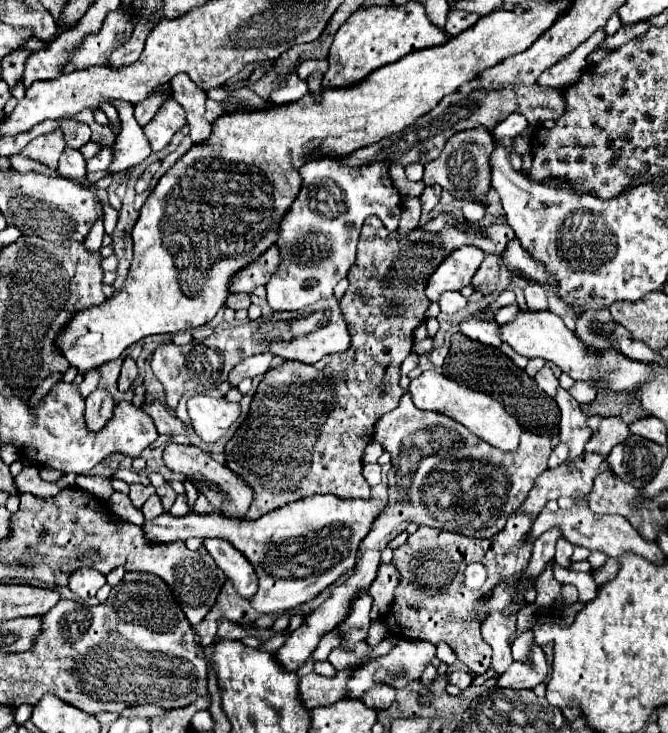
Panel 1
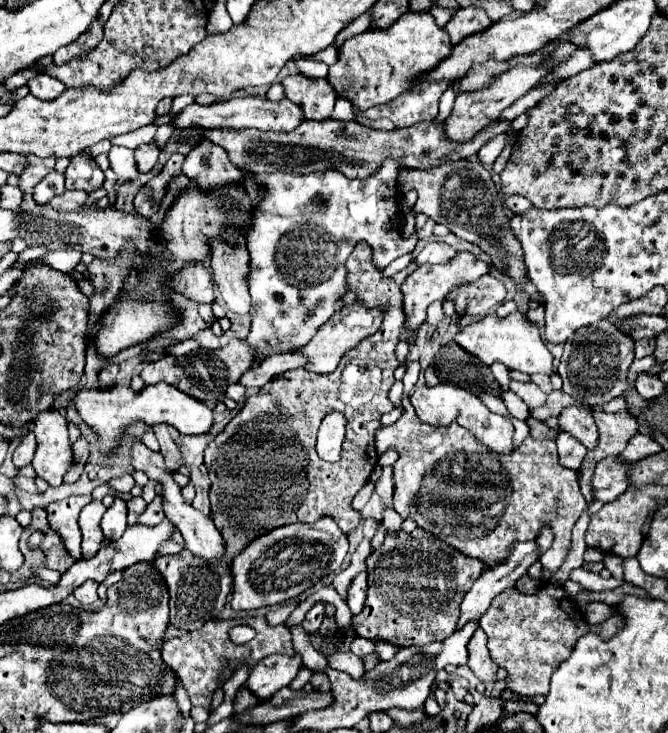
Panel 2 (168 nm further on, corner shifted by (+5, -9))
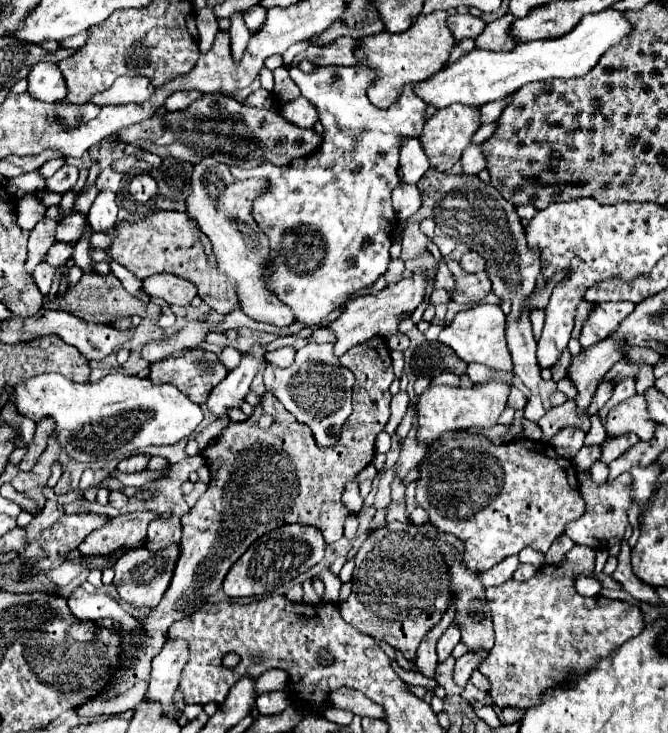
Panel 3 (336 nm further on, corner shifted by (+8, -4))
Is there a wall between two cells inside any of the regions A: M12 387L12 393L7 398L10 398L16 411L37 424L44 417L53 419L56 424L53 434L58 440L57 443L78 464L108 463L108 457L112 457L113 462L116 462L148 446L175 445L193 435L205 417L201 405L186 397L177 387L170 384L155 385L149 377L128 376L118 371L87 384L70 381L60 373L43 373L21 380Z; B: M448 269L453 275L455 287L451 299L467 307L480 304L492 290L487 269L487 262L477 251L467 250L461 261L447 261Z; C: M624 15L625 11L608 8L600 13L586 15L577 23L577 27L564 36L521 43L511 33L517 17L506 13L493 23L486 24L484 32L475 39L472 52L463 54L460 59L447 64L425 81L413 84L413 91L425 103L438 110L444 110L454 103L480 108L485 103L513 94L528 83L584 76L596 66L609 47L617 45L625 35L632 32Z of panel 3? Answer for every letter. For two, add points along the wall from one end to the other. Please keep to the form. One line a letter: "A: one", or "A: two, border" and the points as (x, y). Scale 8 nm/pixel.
A: one
B: two, border (460, 261), (460, 264), (469, 272), (484, 270)
C: two, border (521, 44), (518, 44), (512, 50), (503, 51), (475, 48)

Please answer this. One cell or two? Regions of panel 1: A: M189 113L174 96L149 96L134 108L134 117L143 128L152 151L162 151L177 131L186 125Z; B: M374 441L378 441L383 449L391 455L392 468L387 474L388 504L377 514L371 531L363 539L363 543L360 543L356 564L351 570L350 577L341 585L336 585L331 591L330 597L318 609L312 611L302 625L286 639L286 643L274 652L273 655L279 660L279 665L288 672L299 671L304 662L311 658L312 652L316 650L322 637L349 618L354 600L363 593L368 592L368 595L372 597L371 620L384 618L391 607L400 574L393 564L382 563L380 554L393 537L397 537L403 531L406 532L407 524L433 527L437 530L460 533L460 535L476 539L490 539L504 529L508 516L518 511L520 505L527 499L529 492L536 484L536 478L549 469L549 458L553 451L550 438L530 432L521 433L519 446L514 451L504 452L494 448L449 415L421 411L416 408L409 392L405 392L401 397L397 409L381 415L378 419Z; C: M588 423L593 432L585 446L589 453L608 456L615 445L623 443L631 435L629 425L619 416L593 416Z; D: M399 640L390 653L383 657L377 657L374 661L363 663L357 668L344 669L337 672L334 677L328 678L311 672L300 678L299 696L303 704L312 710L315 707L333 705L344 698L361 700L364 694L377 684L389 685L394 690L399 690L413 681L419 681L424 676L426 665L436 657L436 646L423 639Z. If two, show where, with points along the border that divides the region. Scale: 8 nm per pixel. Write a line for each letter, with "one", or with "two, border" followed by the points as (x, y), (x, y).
A: two, border (168, 96), (150, 120), (142, 127)
B: two, border (381, 562), (377, 567), (375, 576), (367, 587), (367, 591)
C: one
D: two, border (353, 668), (347, 679), (345, 697)

